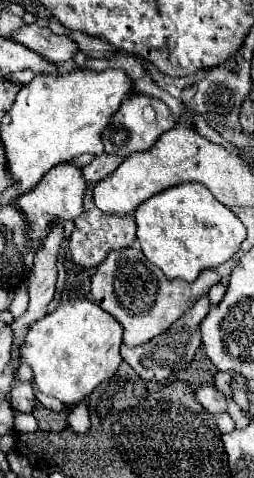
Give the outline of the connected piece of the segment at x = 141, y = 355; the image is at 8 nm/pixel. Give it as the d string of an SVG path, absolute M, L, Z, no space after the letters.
M204 295L178 321L174 321L174 325L166 333L162 333L160 337L154 337L152 341L148 341L146 345L140 345L140 347L126 347L126 345L122 345L122 349L120 349L122 359L142 379L162 381L162 379L170 377L176 369L184 369L194 359L194 353L200 347L200 329L198 327L202 323L202 319L208 315L208 311L210 311L210 299L208 299L208 295Z

